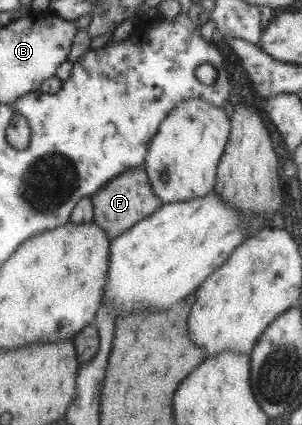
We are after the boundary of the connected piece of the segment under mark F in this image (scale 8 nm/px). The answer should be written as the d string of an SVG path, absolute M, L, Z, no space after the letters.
M143 166L121 172L103 188L93 193L90 201L93 207L92 222L101 227L102 232L111 241L162 206L162 202L149 187L149 180Z

